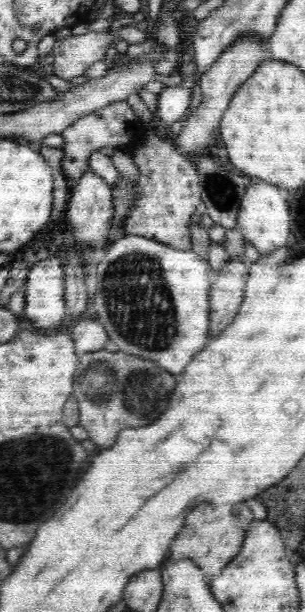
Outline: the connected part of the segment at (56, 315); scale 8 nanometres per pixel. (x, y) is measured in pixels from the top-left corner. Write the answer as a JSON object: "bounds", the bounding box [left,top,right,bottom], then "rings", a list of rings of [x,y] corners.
{"bounds":[23,255,66,332],"rings":[[[57,255],[37,262],[30,268],[25,284],[27,296],[23,312],[23,318],[29,327],[43,332],[51,332],[61,327],[66,311],[65,276],[64,263]]]}

